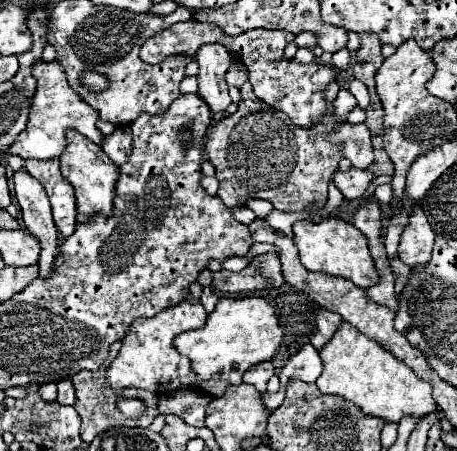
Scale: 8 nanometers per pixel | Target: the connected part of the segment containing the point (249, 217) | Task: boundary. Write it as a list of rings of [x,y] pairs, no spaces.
[[[245,206],[233,208],[232,214],[238,222],[245,225],[249,225],[256,218],[255,213]]]

